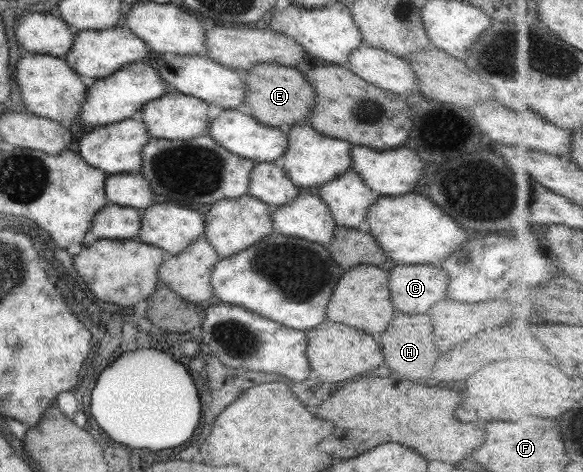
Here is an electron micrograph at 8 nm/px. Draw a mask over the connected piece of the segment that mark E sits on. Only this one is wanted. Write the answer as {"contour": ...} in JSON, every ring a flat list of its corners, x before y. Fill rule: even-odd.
{"contour":[[259,63,243,75,243,103,250,108,250,116,258,123,285,130,296,125,299,119,307,121,314,108,316,93,296,68]]}

